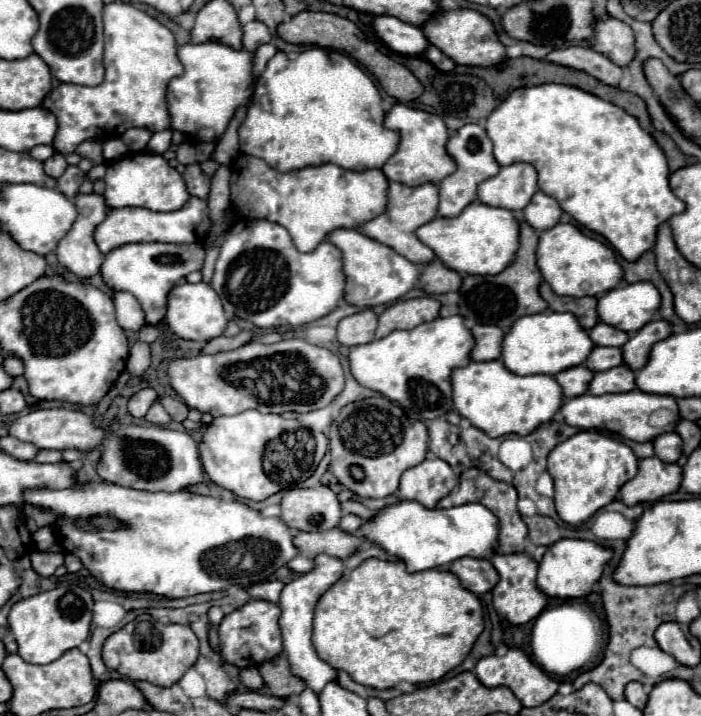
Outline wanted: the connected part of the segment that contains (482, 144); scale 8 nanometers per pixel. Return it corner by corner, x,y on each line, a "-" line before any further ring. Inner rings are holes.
477,123
463,125
455,133
451,133
445,149
453,157
457,171
437,183
437,187
439,187
439,209
437,211
441,217
457,217
469,203
473,203
477,199
477,195
475,195
477,185
499,173
499,163
493,161
491,139
487,137
485,127
481,127

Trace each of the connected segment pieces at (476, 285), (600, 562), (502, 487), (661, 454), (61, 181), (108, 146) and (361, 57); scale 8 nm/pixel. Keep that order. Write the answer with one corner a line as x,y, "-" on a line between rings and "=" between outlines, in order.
519,221
519,249
515,253
515,259
497,275
465,275
459,289
459,315
473,323
499,325
501,329
509,329
515,319
531,313
541,313
543,309
547,309
547,303
539,297
537,291
541,283
541,273
535,265
537,241
537,231
525,221
=
559,539
553,543
543,559
539,561
537,571
537,589
547,597
571,599
589,595
593,585
599,581
603,565
611,559
611,551
597,545
595,541
581,541
581,539
=
477,467
465,469
461,475
465,475
465,477
461,477
459,485
447,497
443,497
439,501
439,507
455,507
455,505
471,503
471,497
477,497
477,501
483,503
499,519
501,531
499,531
499,539
497,539
497,553
501,553
501,555
523,553
525,551
525,539
527,539
527,525
517,511
517,491
515,491
515,487
509,485
509,483
491,479
483,469
477,469
=
663,433
653,439
655,455
665,463
675,463
681,455
681,437
677,433
=
67,167
67,171
57,179
57,189
67,195
67,199
73,199
79,191
79,185
81,181
85,179
85,173
79,171
79,167
=
113,137
113,139
107,139
103,141
103,157
107,161
113,161
113,159
121,159
123,155
129,153
129,147
119,139
119,137
=
301,11
299,15
291,17
291,21
281,23
277,27
277,33
283,41
287,43
295,43
295,45
317,45
317,47
331,47
331,49
339,49
347,55
351,55
353,59
357,59
369,73
375,75
375,79
381,83
383,91
391,97
395,97
397,101
413,101
417,97
421,97
423,93
423,85
419,83
419,79
401,63
393,61
391,57
383,55
371,41
365,39
363,31
349,19
343,19
339,15
331,15
331,13
313,13
313,11

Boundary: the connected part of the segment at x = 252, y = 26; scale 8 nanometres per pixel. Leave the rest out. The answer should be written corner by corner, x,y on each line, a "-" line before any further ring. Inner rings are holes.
251,21
243,25
243,49
253,53
259,45
271,43
271,33
261,21

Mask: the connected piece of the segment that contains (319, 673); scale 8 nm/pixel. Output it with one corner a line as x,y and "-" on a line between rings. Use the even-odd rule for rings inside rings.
317,555
315,557
315,567
305,573
295,577
291,583
287,583
281,591
279,607
281,607
281,617
279,617
279,627
283,633
283,651
291,663
293,675
301,677
305,685
309,685
315,693
319,693
329,681
335,681
335,669
321,661
315,653
315,647
311,643
313,637
313,609
319,597
343,575
345,571
345,561
335,559
331,555

